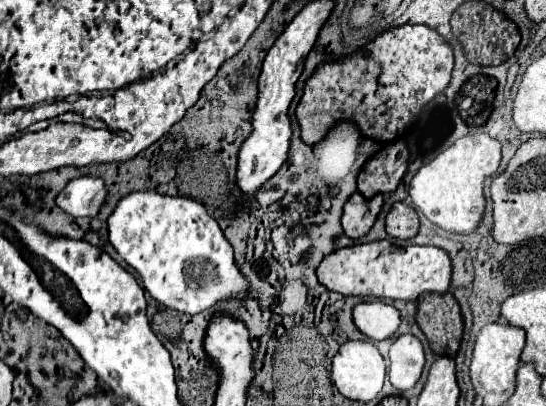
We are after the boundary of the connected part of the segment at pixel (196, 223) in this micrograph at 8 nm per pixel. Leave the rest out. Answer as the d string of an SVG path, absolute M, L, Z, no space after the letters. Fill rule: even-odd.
M157 191L127 193L125 197L121 197L113 213L107 217L107 229L109 229L109 243L115 247L119 257L141 275L145 291L155 301L179 313L197 315L205 309L211 309L225 297L241 299L249 289L249 281L241 275L241 271L233 261L233 247L223 237L223 231L219 229L217 221L195 199L179 195L169 197Z

